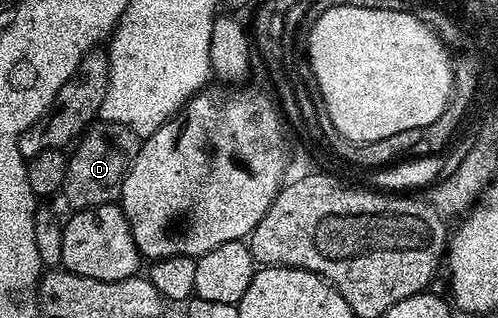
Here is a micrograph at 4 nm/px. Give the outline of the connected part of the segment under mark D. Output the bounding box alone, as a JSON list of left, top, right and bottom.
[62,121,137,211]

